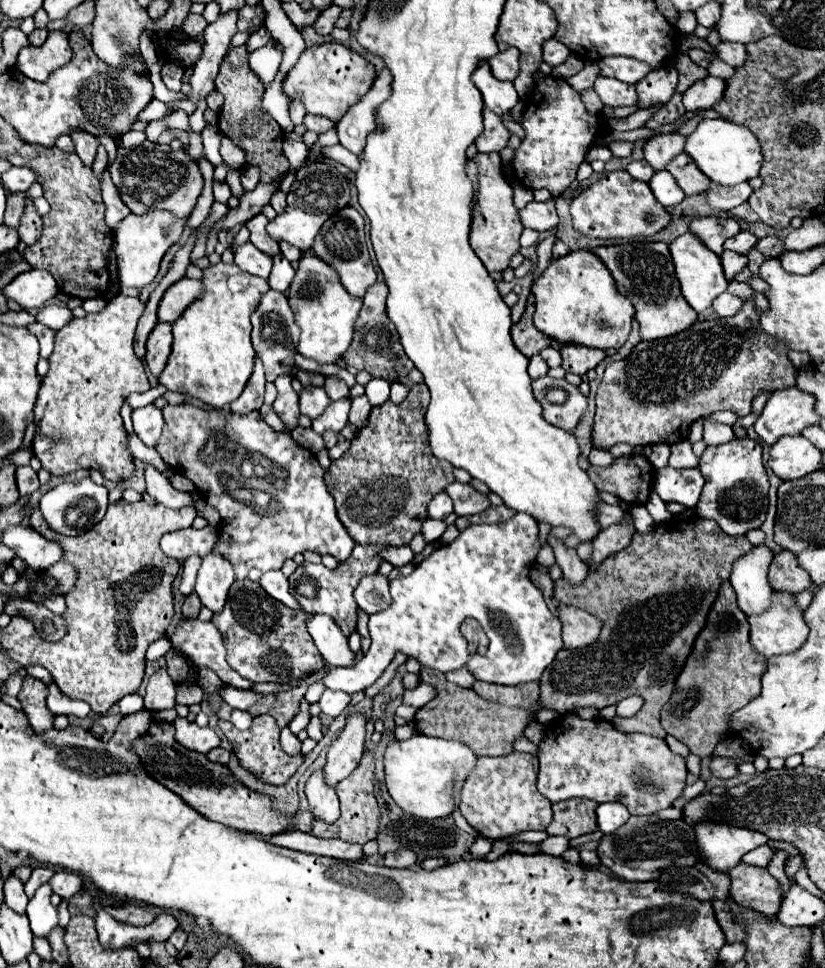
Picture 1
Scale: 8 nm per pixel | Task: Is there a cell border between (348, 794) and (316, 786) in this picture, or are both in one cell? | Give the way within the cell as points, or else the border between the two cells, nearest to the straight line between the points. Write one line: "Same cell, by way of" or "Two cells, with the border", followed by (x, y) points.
Two cells, with the border (314, 820), (324, 821), (326, 824), (331, 824), (337, 821), (337, 819), (340, 817), (340, 801), (336, 792), (336, 788)

